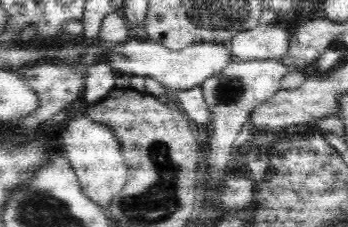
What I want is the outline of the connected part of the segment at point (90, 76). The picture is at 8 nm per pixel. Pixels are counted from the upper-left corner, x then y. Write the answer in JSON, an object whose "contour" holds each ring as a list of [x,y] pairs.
{"contour":[[[100,62],[87,66],[87,76],[85,76],[83,99],[93,105],[103,101],[111,89],[116,87],[117,72],[109,62]]]}

